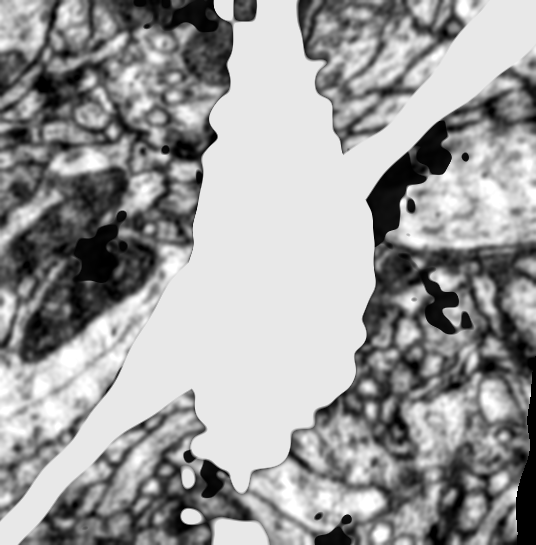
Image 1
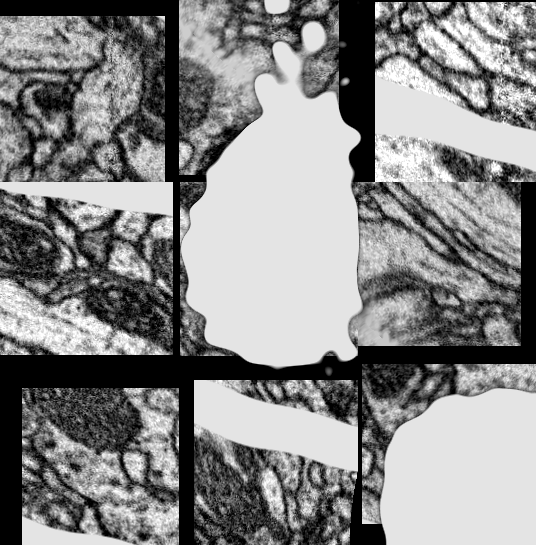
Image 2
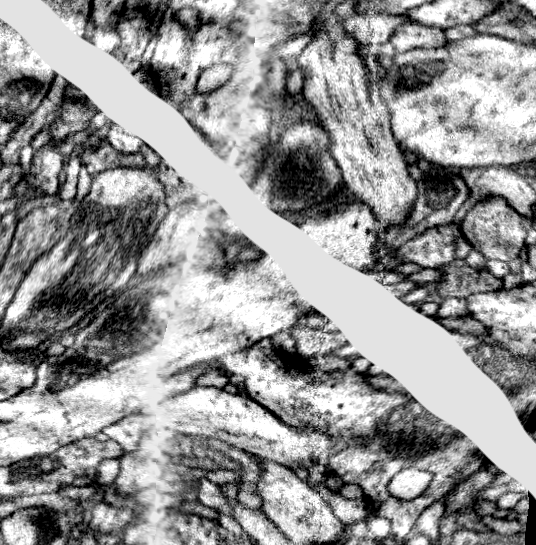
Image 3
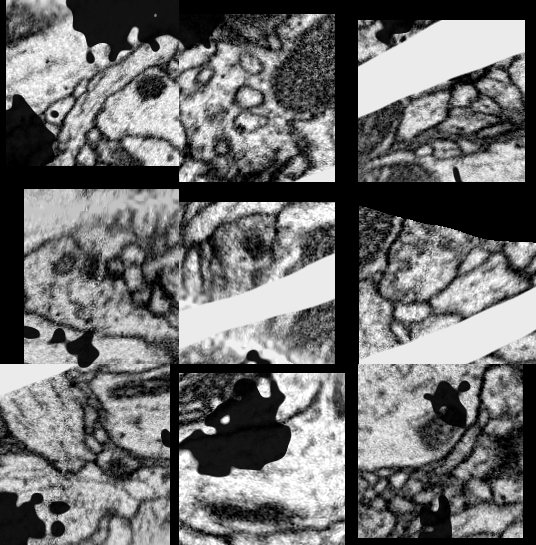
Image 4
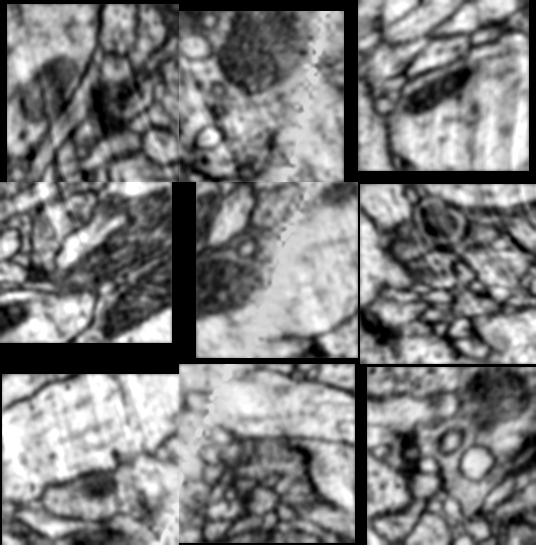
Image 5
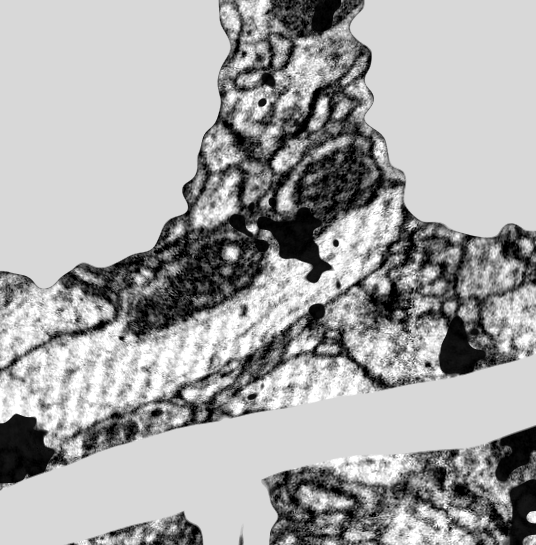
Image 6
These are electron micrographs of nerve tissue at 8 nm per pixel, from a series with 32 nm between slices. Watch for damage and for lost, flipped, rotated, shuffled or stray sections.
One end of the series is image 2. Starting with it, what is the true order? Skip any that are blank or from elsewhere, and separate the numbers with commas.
2, 6, 3, 5, 1, 4

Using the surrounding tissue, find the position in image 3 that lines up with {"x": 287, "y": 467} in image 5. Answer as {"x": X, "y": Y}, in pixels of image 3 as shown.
{"x": 232, "y": 471}

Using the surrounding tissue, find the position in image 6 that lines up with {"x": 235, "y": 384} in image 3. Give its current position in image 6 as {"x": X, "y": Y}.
{"x": 326, "y": 342}

